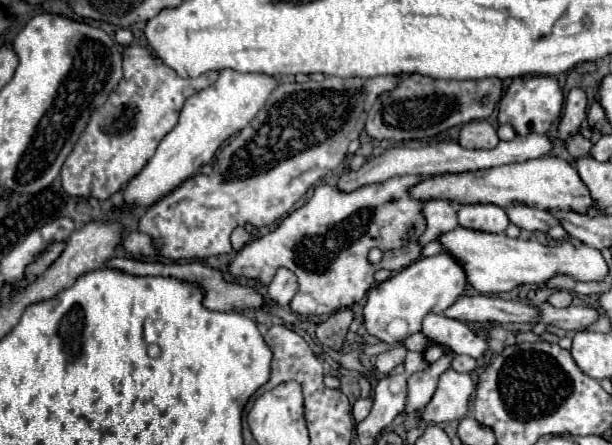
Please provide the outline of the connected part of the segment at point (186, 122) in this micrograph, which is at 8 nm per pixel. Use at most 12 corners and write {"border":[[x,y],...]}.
{"border":[[219,72],[125,186],[151,206],[263,108],[277,80]]}

